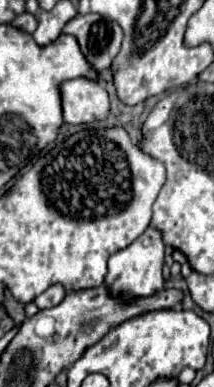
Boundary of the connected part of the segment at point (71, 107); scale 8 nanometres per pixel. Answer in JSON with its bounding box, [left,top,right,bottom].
[59,78,109,124]

